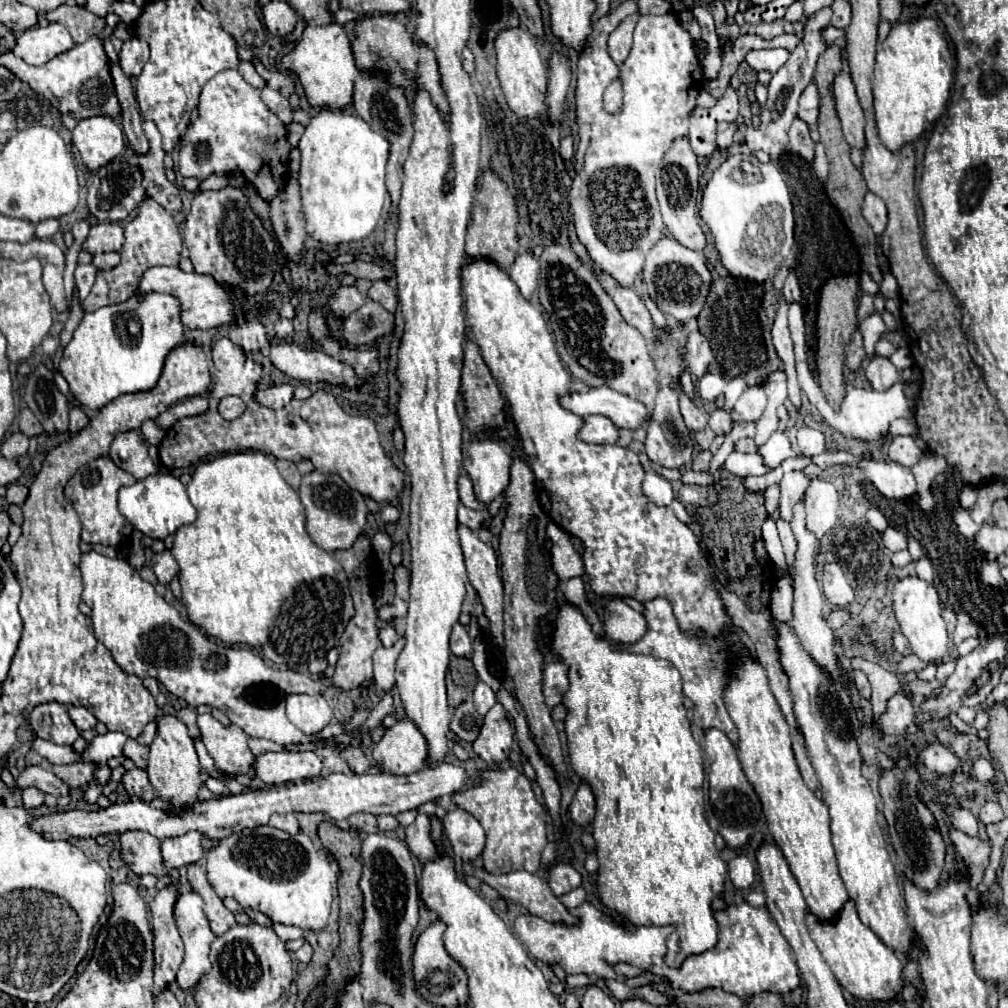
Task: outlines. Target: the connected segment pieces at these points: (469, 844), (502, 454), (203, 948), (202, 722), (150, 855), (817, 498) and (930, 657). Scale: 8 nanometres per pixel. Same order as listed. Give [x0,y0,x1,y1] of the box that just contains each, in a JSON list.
[[443,808,485,862],[463,438,511,504],[175,892,215,992],[197,714,255,774],[121,832,167,878],[805,478,837,540],[893,576,949,664]]

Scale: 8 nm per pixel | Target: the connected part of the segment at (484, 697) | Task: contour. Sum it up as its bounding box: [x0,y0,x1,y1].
[473,682,497,714]

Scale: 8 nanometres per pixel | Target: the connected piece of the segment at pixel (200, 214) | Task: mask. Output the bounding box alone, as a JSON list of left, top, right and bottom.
[183,186,279,298]

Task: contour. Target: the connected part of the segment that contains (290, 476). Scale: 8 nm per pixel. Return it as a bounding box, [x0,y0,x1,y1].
[277,460,301,490]

